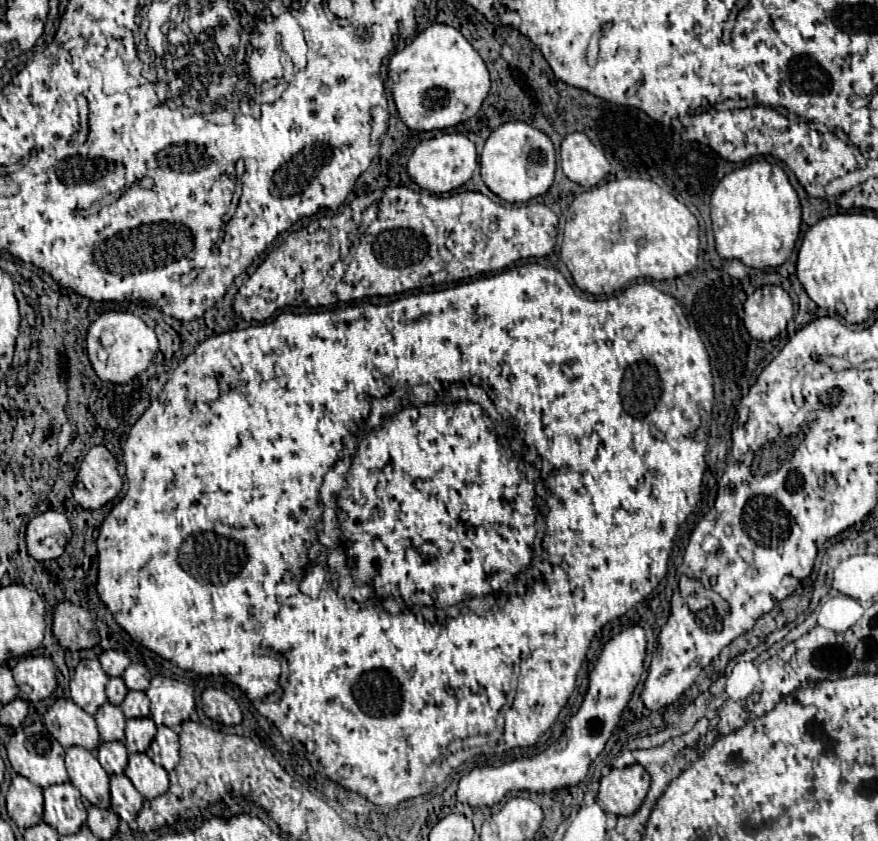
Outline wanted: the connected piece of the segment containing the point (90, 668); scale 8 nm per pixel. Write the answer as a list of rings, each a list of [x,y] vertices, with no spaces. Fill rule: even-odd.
[[[83,659],[71,677],[71,699],[83,707],[87,713],[95,713],[105,701],[105,685],[109,681],[109,675],[103,673],[103,667],[97,659]]]

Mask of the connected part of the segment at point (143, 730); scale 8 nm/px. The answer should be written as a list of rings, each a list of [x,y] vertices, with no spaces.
[[[151,717],[129,719],[125,729],[125,745],[131,753],[143,753],[155,737],[155,721]]]

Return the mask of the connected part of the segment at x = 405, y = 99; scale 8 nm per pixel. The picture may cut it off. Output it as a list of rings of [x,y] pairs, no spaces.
[[[433,23],[431,27],[427,27],[423,33],[419,33],[409,45],[405,45],[401,51],[397,51],[389,59],[387,87],[391,89],[391,95],[393,95],[401,121],[409,129],[415,129],[415,131],[433,131],[433,129],[443,129],[443,127],[451,127],[461,121],[467,121],[469,117],[473,117],[479,111],[481,103],[485,101],[485,97],[489,93],[489,85],[491,85],[489,71],[487,71],[483,59],[471,47],[471,43],[451,25]]]

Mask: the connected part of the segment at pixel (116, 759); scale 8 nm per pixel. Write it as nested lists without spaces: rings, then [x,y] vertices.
[[[121,741],[101,743],[97,749],[97,757],[109,775],[121,775],[127,767],[127,749]]]

